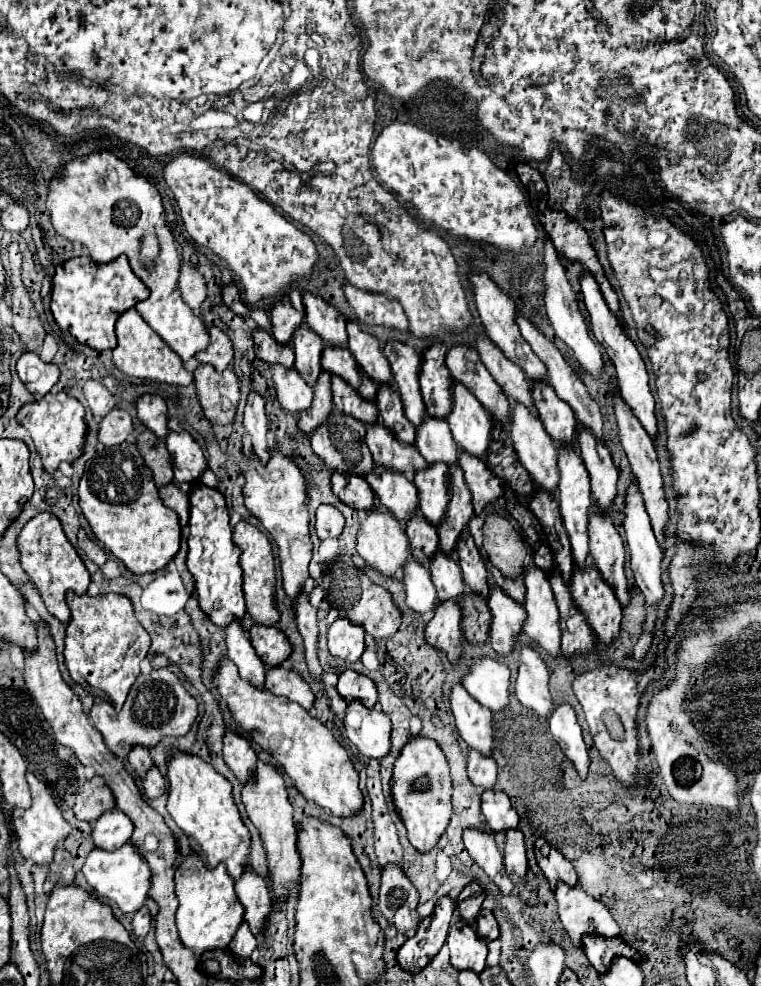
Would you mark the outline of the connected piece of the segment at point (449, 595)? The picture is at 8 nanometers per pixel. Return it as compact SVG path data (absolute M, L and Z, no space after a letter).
M437 551L437 557L433 557L433 565L429 565L429 569L439 601L447 601L447 599L459 601L465 595L461 567L457 565L455 557L445 557L441 555L441 551Z

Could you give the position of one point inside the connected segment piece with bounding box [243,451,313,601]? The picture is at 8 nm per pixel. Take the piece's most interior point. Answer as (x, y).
(275, 492)

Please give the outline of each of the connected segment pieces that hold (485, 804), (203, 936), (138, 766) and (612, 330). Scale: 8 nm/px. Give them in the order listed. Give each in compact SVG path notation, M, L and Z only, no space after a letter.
M485 791L481 795L481 811L493 833L503 833L519 827L519 815L505 793Z
M191 851L183 859L183 863L175 871L175 893L179 899L177 929L179 929L179 937L185 943L185 947L193 949L195 953L203 953L211 949L225 949L229 945L229 951L243 959L247 959L253 953L253 949L257 947L257 939L251 933L247 921L243 921L243 905L239 903L237 893L233 891L233 883L235 881L227 873L225 865L207 869L199 853L195 851Z
M135 745L135 747L129 751L127 761L131 763L131 767L135 769L135 773L137 773L139 777L143 777L143 775L151 769L151 765L153 765L151 755L149 755L149 749L147 749L147 747L141 747L141 745Z
M583 273L581 275L581 291L585 297L585 305L589 311L589 321L591 321L591 331L595 335L595 339L605 347L607 355L611 357L615 369L617 369L617 379L619 379L619 391L623 401L629 405L629 409L633 411L633 415L639 419L639 423L643 425L643 429L649 433L651 439L657 439L657 417L655 417L655 399L649 391L649 375L645 369L645 363L637 351L637 347L633 345L633 341L627 337L627 333L623 331L623 327L619 327L617 319L613 317L613 313L609 313L609 307L605 305L605 299L599 291L599 287L595 285L595 279L591 273Z

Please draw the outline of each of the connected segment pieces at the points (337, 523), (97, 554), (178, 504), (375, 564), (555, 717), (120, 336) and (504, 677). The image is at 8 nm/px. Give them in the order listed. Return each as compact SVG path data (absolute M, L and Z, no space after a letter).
M319 505L317 513L315 513L315 531L319 539L327 539L327 537L339 537L343 531L343 515L339 513L339 509L335 509L333 505Z
M79 531L79 547L85 551L85 555L87 555L95 565L99 565L99 567L105 565L107 553L105 553L97 543L93 543L93 541L87 537L87 533L83 533L83 531Z
M169 483L169 485L159 489L159 495L163 499L163 505L173 509L177 513L177 517L179 517L181 527L185 527L187 519L189 519L189 497L187 497L187 493L179 491L173 483Z
M375 505L367 513L367 521L361 525L357 533L357 553L365 559L365 563L371 569L375 569L385 577L399 577L409 557L409 541L401 525L403 523L397 521L391 513L385 513L385 509L379 509L379 505Z
M559 705L551 713L549 725L551 725L551 735L559 743L561 751L573 763L579 777L585 779L589 773L591 759L589 759L589 751L581 735L581 727L575 717L575 711L569 705Z
M125 311L115 325L117 331L117 347L113 349L113 363L119 371L131 377L161 381L169 385L191 385L193 375L185 369L183 361L173 353L173 349L147 325L147 321L135 311Z
M473 661L469 675L463 677L463 687L491 713L499 713L509 707L509 669L499 661Z

